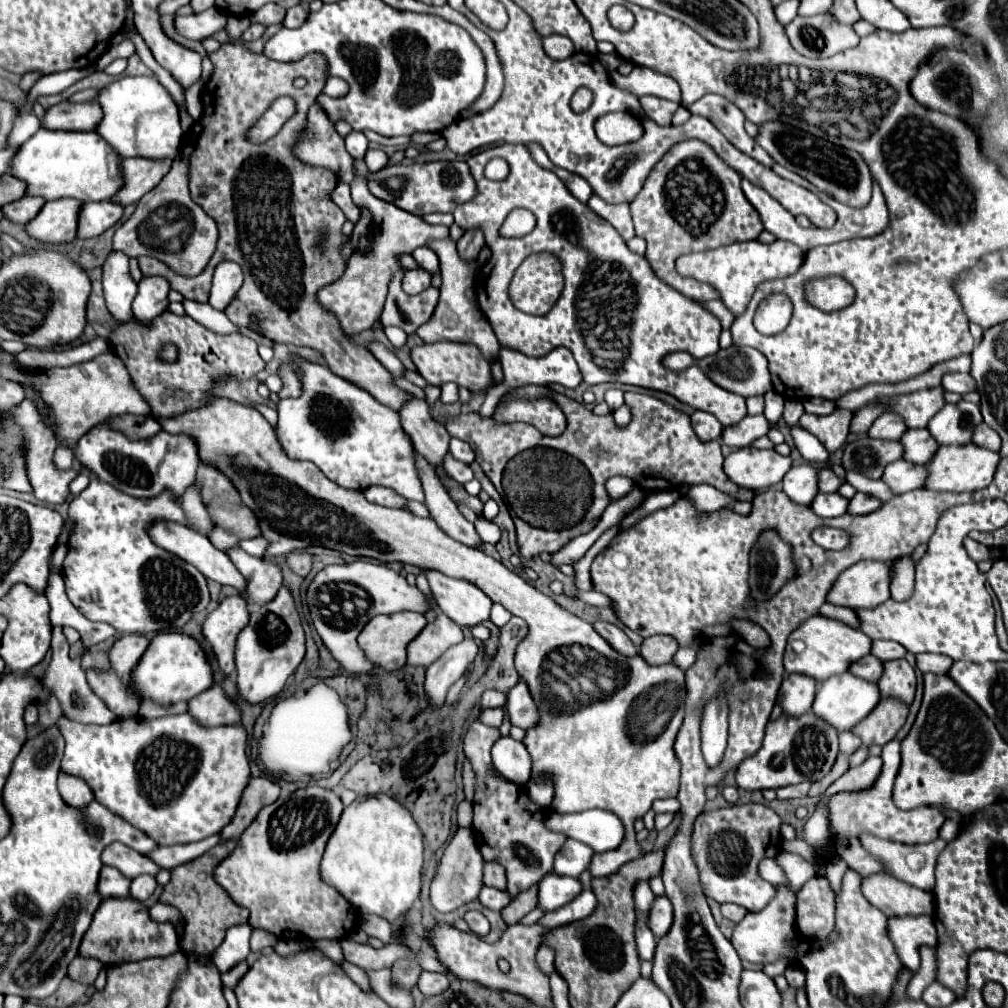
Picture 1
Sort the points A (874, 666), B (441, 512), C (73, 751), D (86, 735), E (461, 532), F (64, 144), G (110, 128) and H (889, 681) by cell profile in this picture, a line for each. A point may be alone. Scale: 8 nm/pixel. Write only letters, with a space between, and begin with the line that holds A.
A
B E
C D
F
G
H

